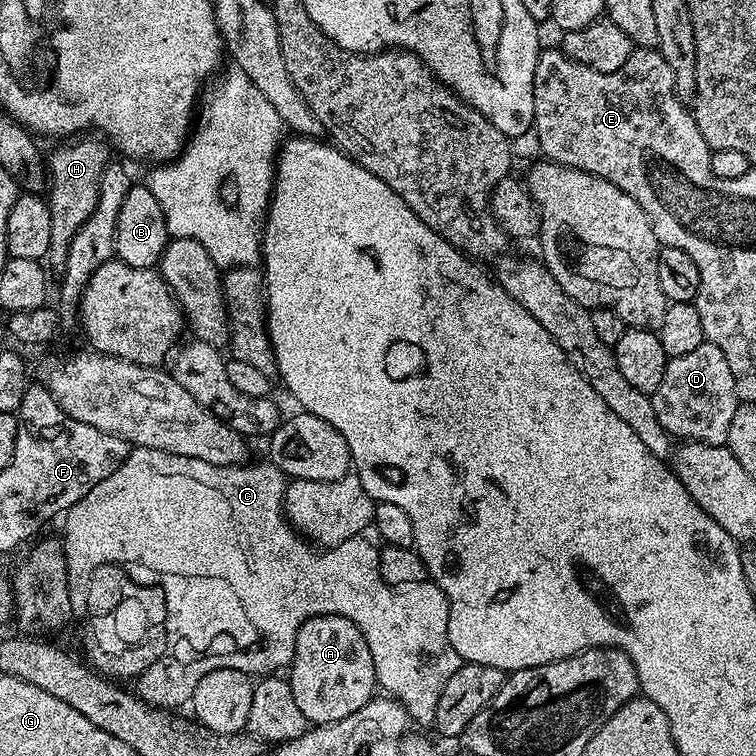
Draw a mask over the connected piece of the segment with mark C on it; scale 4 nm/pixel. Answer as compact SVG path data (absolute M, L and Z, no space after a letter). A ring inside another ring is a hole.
M133 447L122 466L118 466L110 478L102 478L102 482L98 482L98 486L87 492L63 517L62 539L68 572L82 566L82 572L86 574L86 564L90 566L86 556L94 554L95 568L98 562L116 564L132 588L154 590L162 596L162 622L156 624L156 630L154 626L150 630L162 632L162 650L152 662L148 662L149 668L134 680L140 699L145 704L169 710L179 709L179 704L187 705L198 682L202 682L206 674L224 668L224 660L206 658L226 658L226 654L240 654L240 648L252 648L252 644L256 644L252 622L262 630L260 640L264 640L266 634L270 642L266 648L240 654L240 672L272 674L280 670L276 668L287 669L291 665L302 622L315 616L348 616L354 626L364 632L370 646L377 685L391 699L399 700L413 725L421 724L431 729L442 689L462 663L458 650L454 650L448 641L449 602L442 589L437 584L425 582L411 585L410 590L393 590L380 577L377 545L364 540L363 535L350 538L337 548L317 550L297 533L284 515L284 473L271 462L252 463L214 466L202 462L202 458ZM177 572L220 572L224 580L232 580L236 592L218 580L196 578L189 582L184 576L176 576ZM168 608L180 608L180 612L176 612L176 624L170 624L172 632L168 630ZM184 632L186 644L176 644L180 650L174 654L174 660L168 661L168 656L172 656L172 642L176 642L178 636L184 638Z

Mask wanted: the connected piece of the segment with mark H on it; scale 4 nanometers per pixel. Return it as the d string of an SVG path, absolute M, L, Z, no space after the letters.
M72 138L57 150L46 164L50 177L46 189L46 199L50 206L50 250L46 257L49 269L63 270L66 256L70 254L70 244L74 242L74 234L82 230L86 218L94 214L94 206L98 206L98 190L102 182L102 174L110 163L110 148L103 139L84 140L88 138Z

